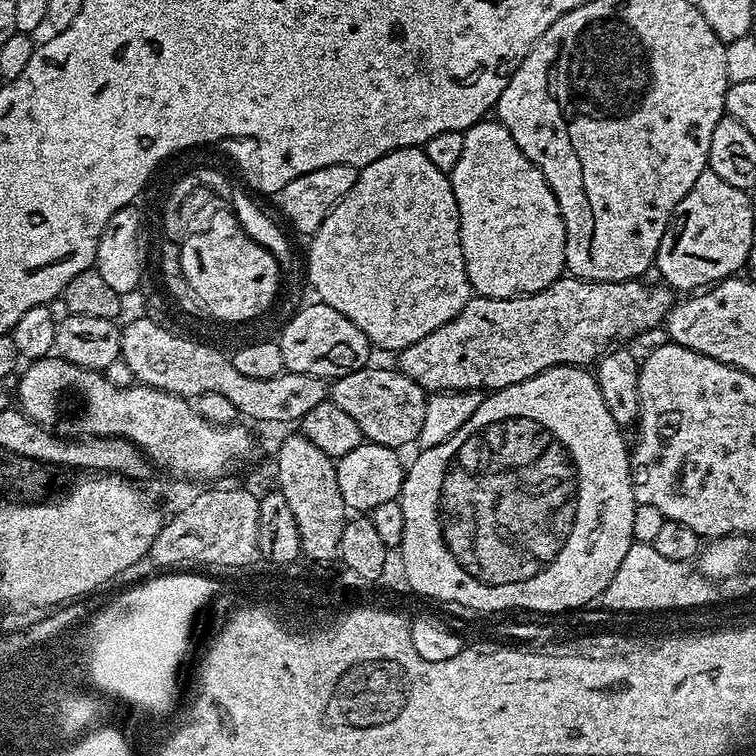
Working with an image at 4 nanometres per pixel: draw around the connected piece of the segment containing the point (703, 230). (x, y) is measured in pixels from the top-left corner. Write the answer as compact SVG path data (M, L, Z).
M710 170L700 175L690 194L682 198L656 255L655 271L660 271L664 279L661 281L667 287L681 288L684 294L688 294L708 286L708 276L713 276L717 282L727 280L747 265L750 246L754 242L752 200L748 196L751 195L745 189L722 182L722 178Z

